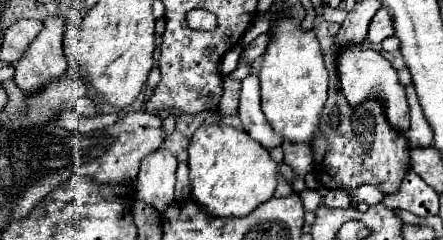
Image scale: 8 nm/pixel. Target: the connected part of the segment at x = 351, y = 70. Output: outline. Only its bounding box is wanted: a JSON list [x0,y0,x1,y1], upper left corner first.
[340,45,410,133]

